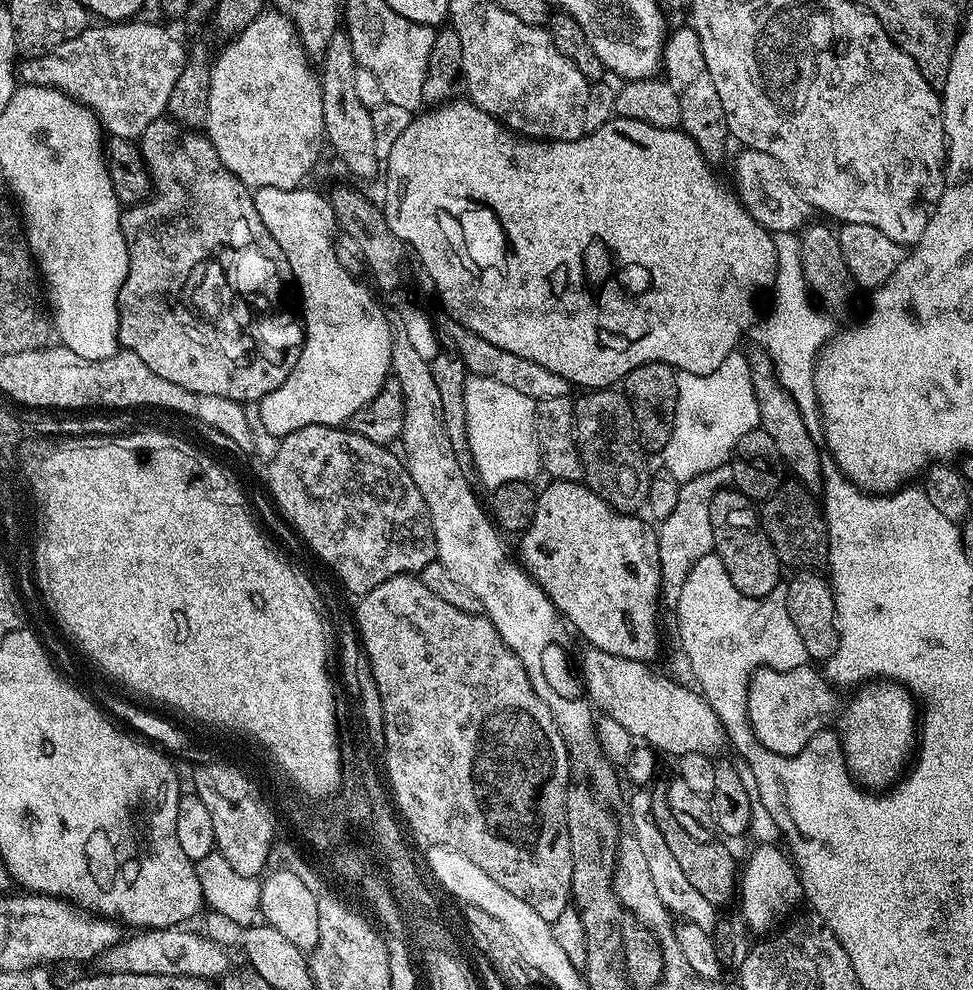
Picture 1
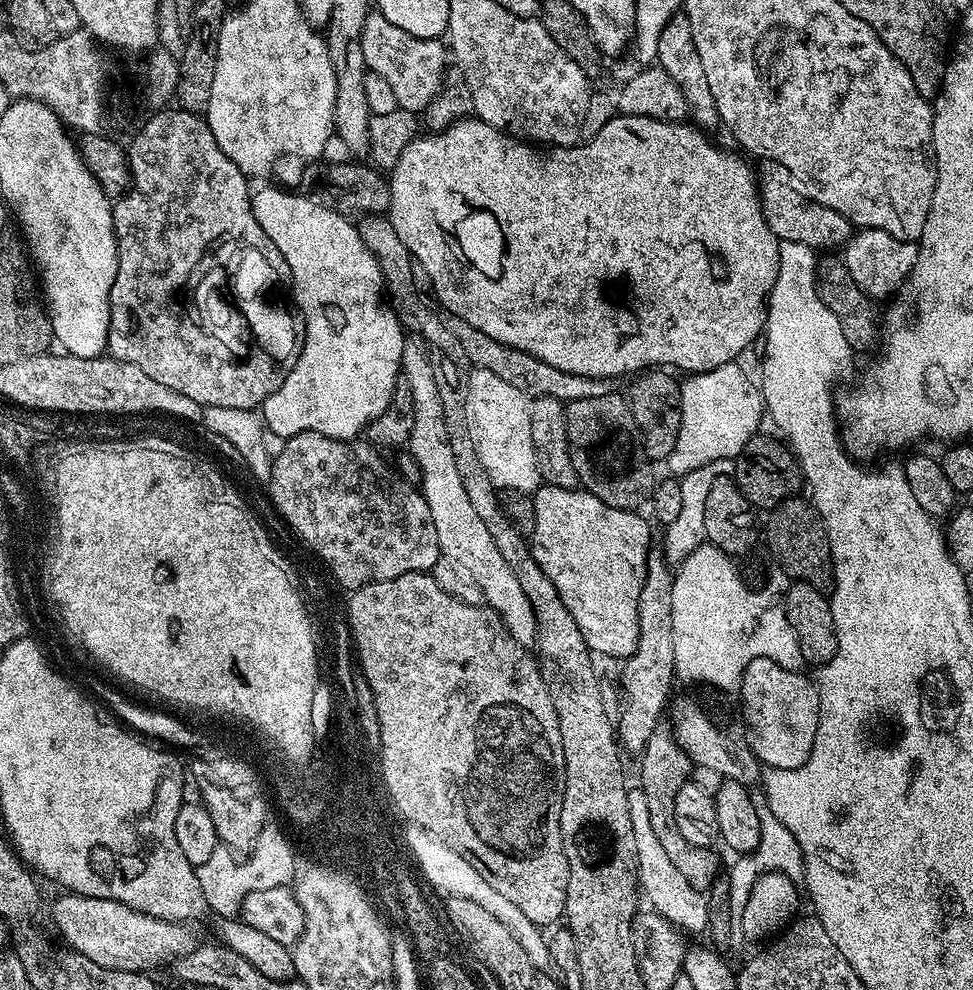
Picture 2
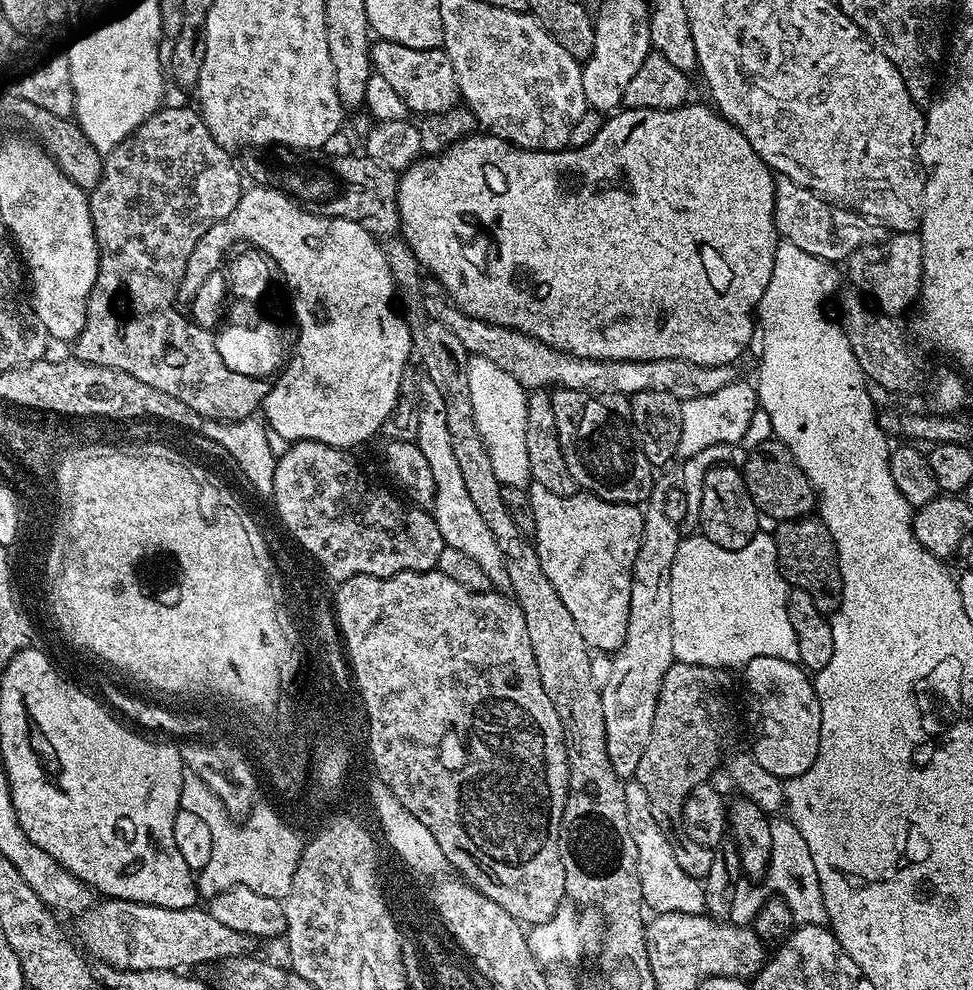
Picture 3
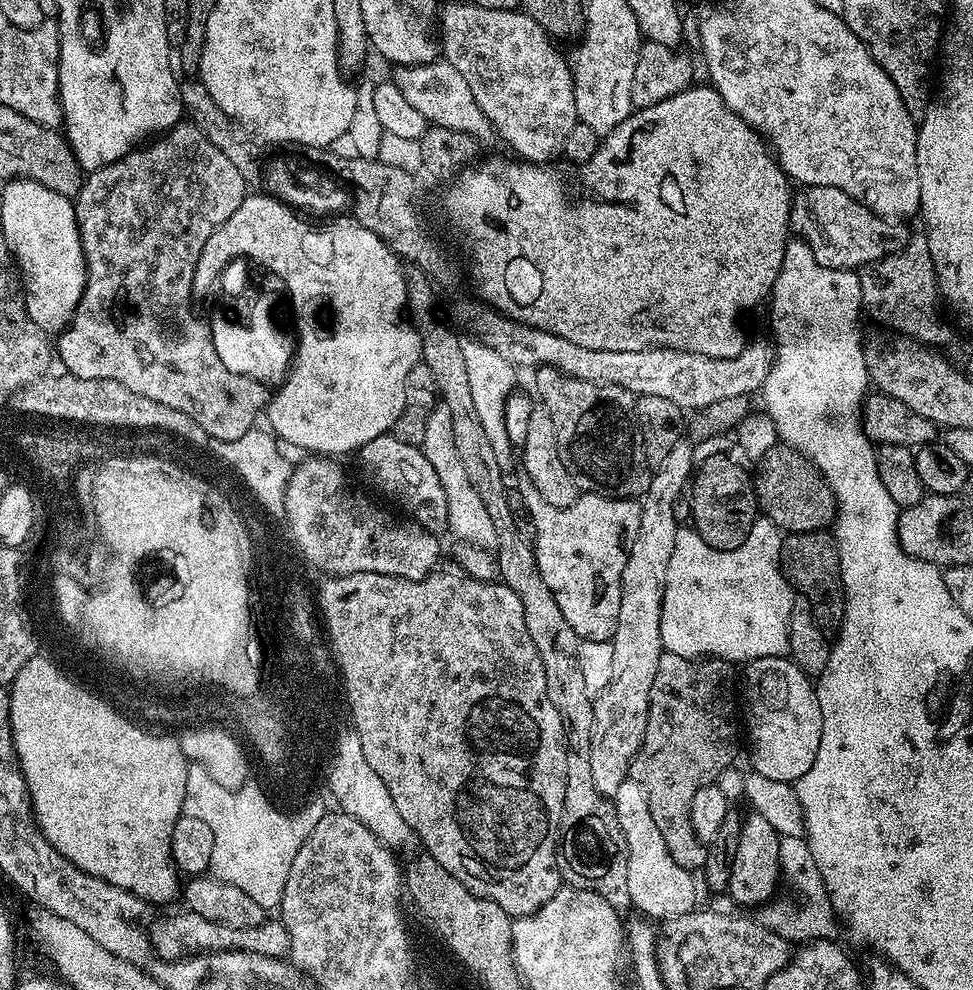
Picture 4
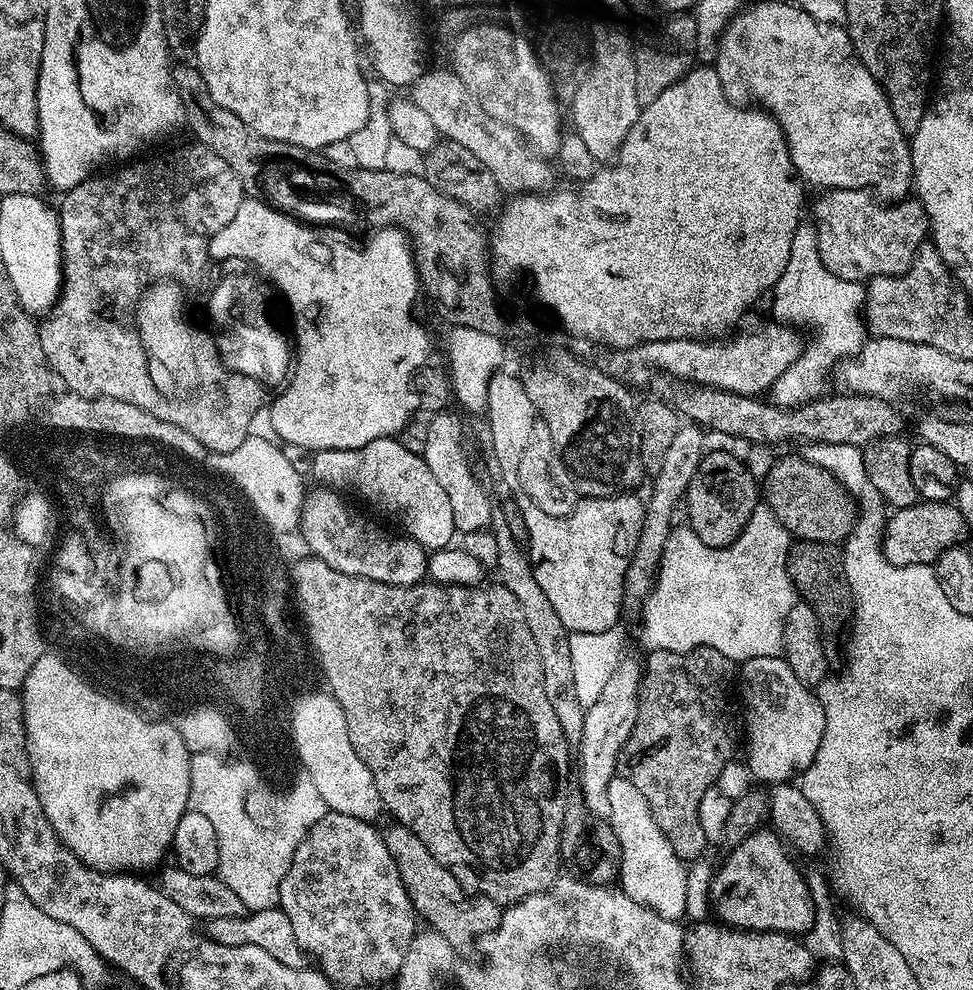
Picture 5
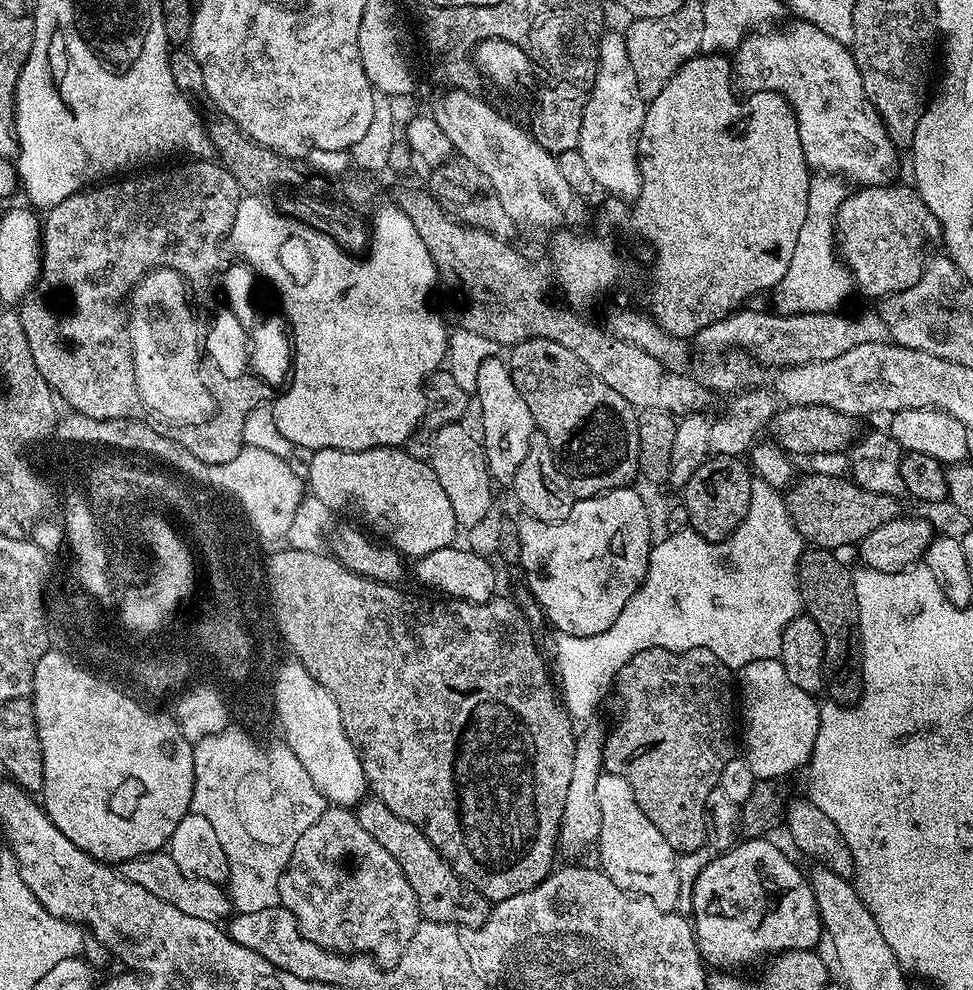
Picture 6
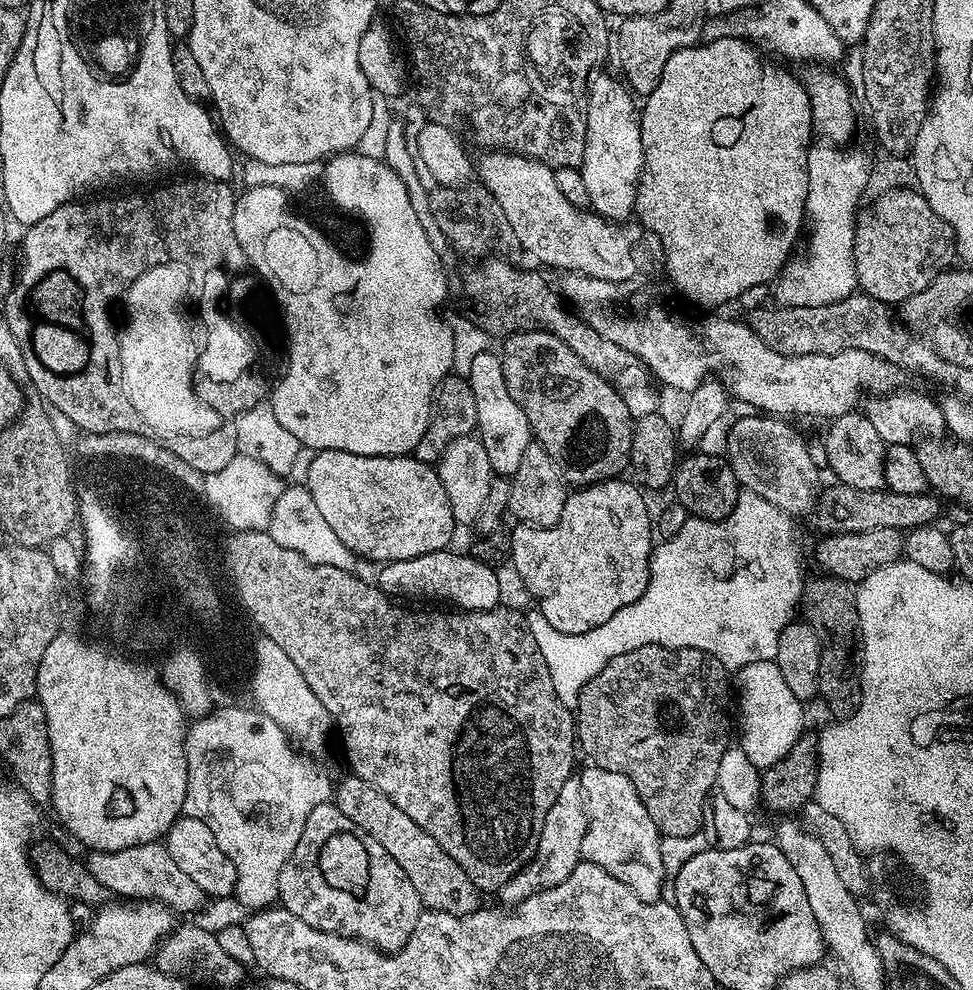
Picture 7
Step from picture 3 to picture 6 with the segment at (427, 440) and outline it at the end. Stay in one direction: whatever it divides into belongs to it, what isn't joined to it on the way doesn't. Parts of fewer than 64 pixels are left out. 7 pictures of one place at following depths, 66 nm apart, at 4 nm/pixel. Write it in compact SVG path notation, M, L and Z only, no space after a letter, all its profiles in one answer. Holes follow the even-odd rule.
M457 422L447 424L435 429L432 436L432 456L430 463L442 489L450 498L451 509L454 510L454 518L461 529L467 530L480 522L486 514L493 511L492 488L494 481L488 473L488 463L484 457L483 443L478 439L477 433L467 428L467 423Z

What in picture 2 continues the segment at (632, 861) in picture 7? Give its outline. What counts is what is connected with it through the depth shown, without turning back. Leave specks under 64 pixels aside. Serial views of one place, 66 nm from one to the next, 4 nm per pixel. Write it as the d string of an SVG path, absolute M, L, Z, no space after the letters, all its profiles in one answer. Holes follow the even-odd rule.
M639 786L633 787L628 794L628 805L630 806L630 826L634 830L634 850L636 851L636 879L638 881L639 891L649 900L651 911L658 913L662 918L666 918L669 922L676 925L677 928L683 930L685 933L688 932L700 932L703 933L707 929L707 895L698 890L694 890L694 886L690 886L690 882L686 882L686 877L674 867L674 862L670 862L670 857L666 854L666 850L658 843L658 838L654 835L654 830L650 830L650 810L646 807L646 794L642 791Z

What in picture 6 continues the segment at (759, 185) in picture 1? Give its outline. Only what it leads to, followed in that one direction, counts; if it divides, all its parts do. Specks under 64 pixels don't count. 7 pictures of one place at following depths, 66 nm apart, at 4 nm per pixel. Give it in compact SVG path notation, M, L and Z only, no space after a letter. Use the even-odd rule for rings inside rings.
M860 186L855 189L849 196L844 199L842 206L838 210L834 221L834 231L838 241L838 255L844 261L849 272L852 274L855 287L860 288L868 296L876 296L875 298L883 298L906 290L910 286L914 286L924 273L924 268L928 265L930 257L941 247L942 244L942 229L938 218L934 218L934 214L930 214L930 206L926 206L926 202L922 202L920 193L916 191L915 187L908 186L908 188L896 188L897 186Z

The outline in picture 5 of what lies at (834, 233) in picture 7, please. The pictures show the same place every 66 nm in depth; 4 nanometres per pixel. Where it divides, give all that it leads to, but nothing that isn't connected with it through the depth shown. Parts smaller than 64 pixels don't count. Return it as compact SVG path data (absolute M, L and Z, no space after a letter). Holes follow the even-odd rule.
M808 222L800 223L798 230L794 230L790 262L786 262L782 278L778 278L770 293L770 316L789 328L816 328L816 340L810 340L803 354L773 382L770 389L771 403L781 408L795 408L817 399L825 391L824 379L833 375L837 365L849 357L859 356L866 341L866 324L862 319L864 289L865 285L861 281L838 278L830 274L826 266L822 266L815 227Z

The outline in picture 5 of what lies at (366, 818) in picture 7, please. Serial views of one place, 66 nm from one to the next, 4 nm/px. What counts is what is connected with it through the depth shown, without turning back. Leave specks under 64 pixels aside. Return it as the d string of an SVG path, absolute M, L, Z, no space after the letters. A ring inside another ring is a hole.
M392 822L389 825L382 832L384 845L386 850L390 850L390 858L394 858L394 866L398 866L398 874L406 886L417 917L423 923L425 920L428 923L425 925L431 931L444 937L449 944L459 946L470 943L475 936L483 937L491 933L498 926L501 905L485 896L468 893L458 878L454 878L454 874L450 874L450 870L446 870L446 866L442 866L442 862L438 862L430 850L426 850L422 838L418 838L418 834L411 832L405 824Z

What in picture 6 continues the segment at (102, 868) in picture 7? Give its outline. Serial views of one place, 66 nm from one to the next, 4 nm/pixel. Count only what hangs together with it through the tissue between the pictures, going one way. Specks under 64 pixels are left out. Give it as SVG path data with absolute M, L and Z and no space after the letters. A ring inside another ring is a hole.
M166 850L128 860L122 865L122 875L130 882L142 886L142 890L150 890L154 898L162 898L162 902L178 906L182 914L191 914L193 918L206 918L206 922L224 922L233 915L232 898L221 885L206 882L206 878L188 876L178 870L174 858Z

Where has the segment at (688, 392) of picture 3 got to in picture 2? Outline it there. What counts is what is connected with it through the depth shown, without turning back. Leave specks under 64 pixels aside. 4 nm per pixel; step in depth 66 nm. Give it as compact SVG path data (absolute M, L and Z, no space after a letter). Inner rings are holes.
M445 315L443 317L446 330L462 342L462 347L466 349L466 358L473 368L490 370L490 374L498 374L502 382L510 382L510 386L518 386L529 398L538 396L549 396L562 401L581 400L582 398L598 398L609 395L614 386L612 380L599 380L598 378L586 378L582 374L570 374L566 370L554 370L554 366L526 354L522 350L516 350L506 346L502 342L496 342L490 338L490 334L482 334L482 330L474 330L466 322L462 322L457 316Z

